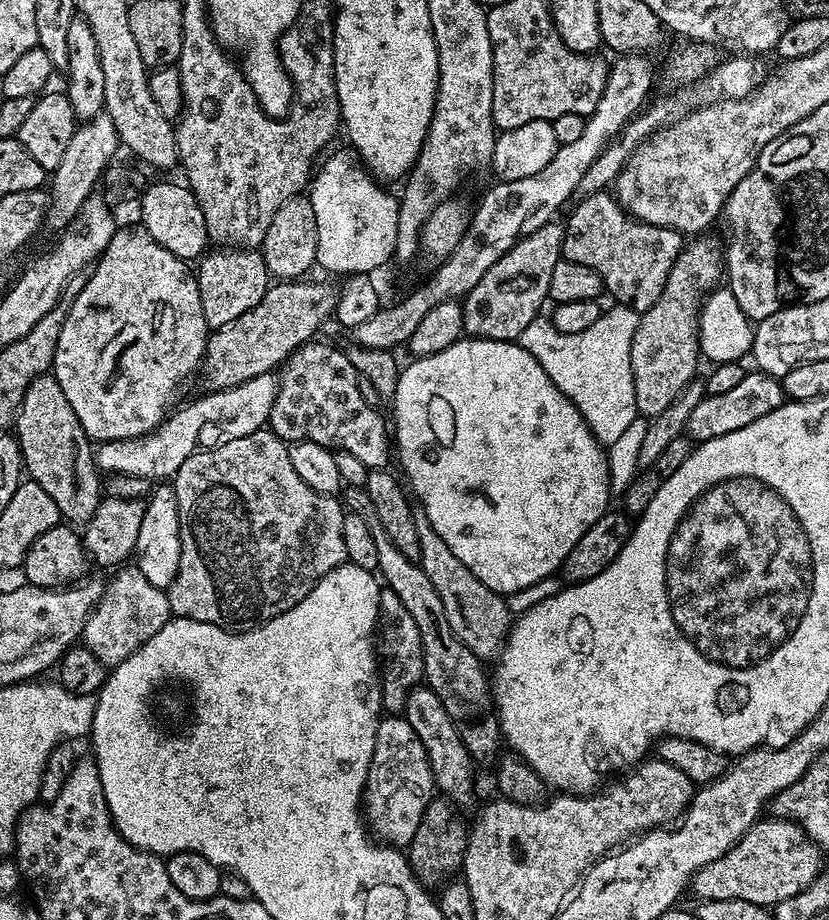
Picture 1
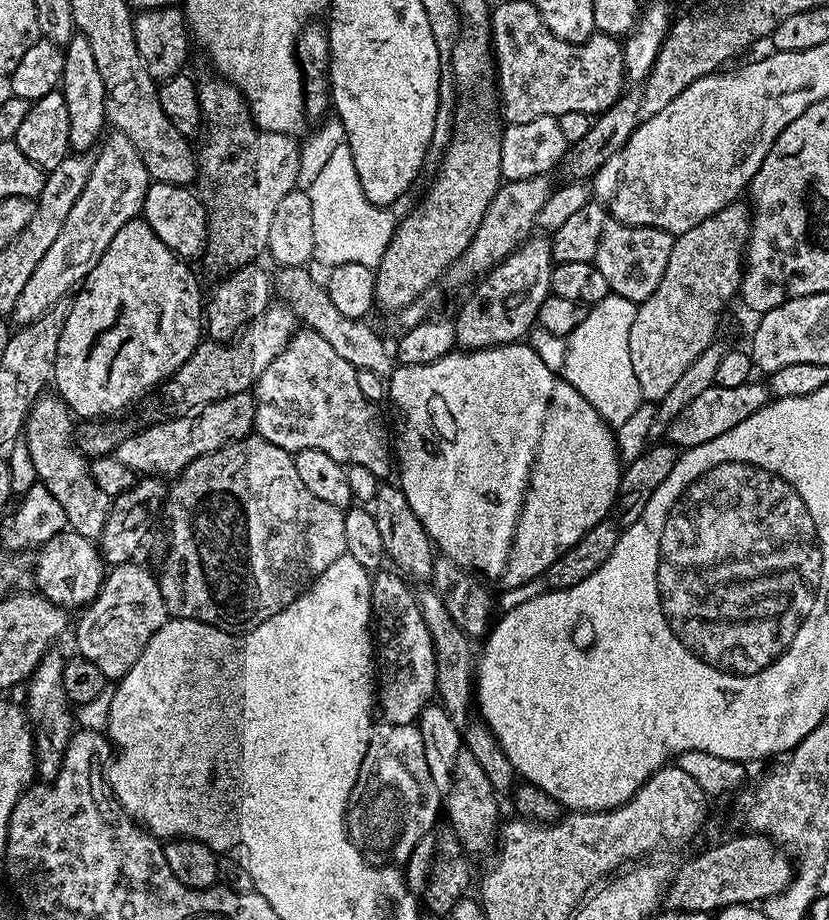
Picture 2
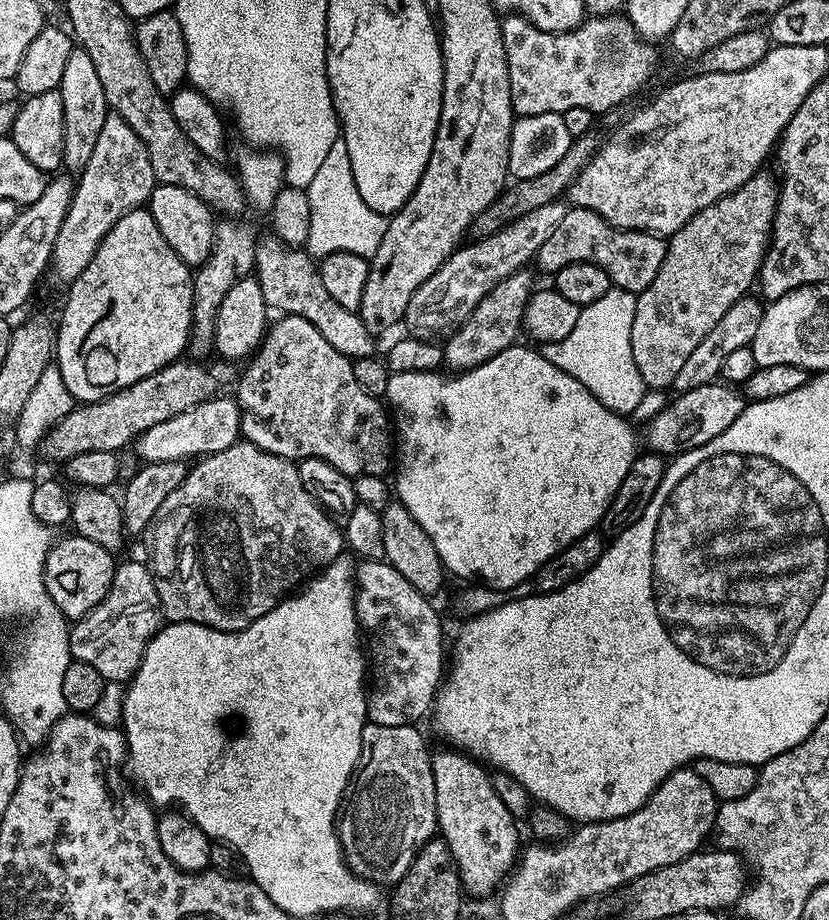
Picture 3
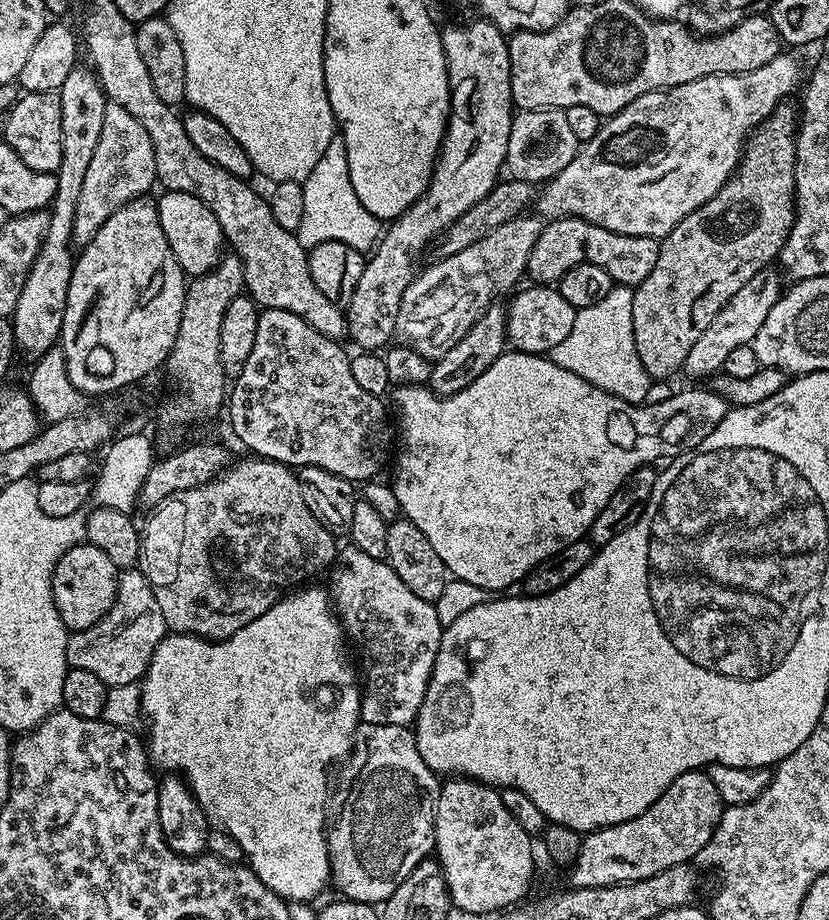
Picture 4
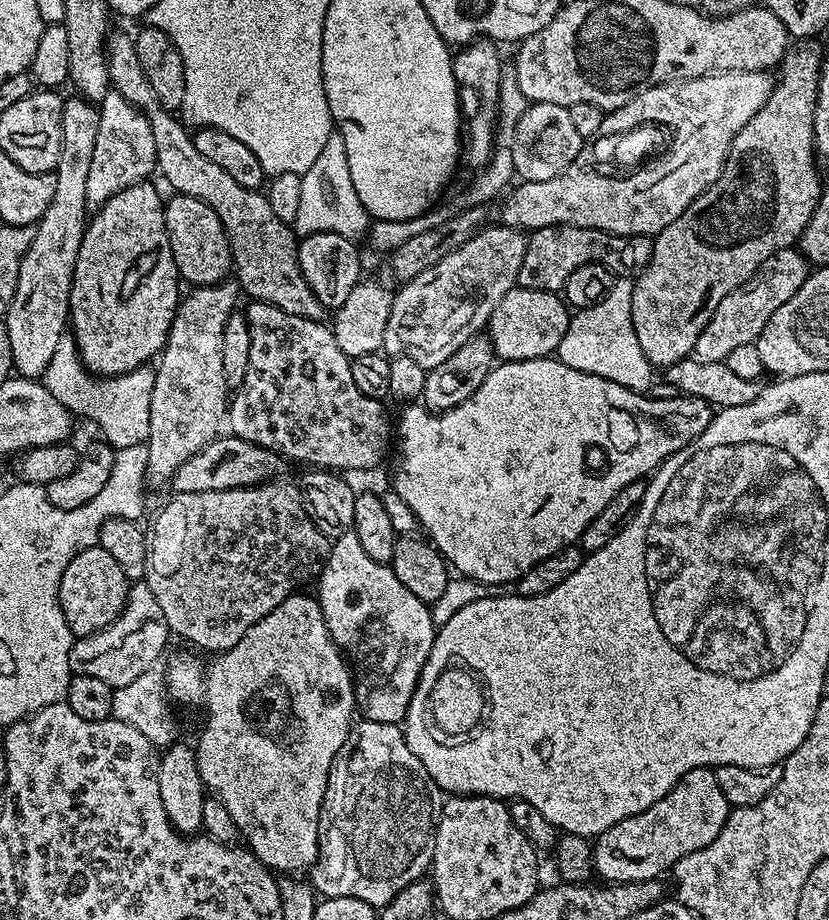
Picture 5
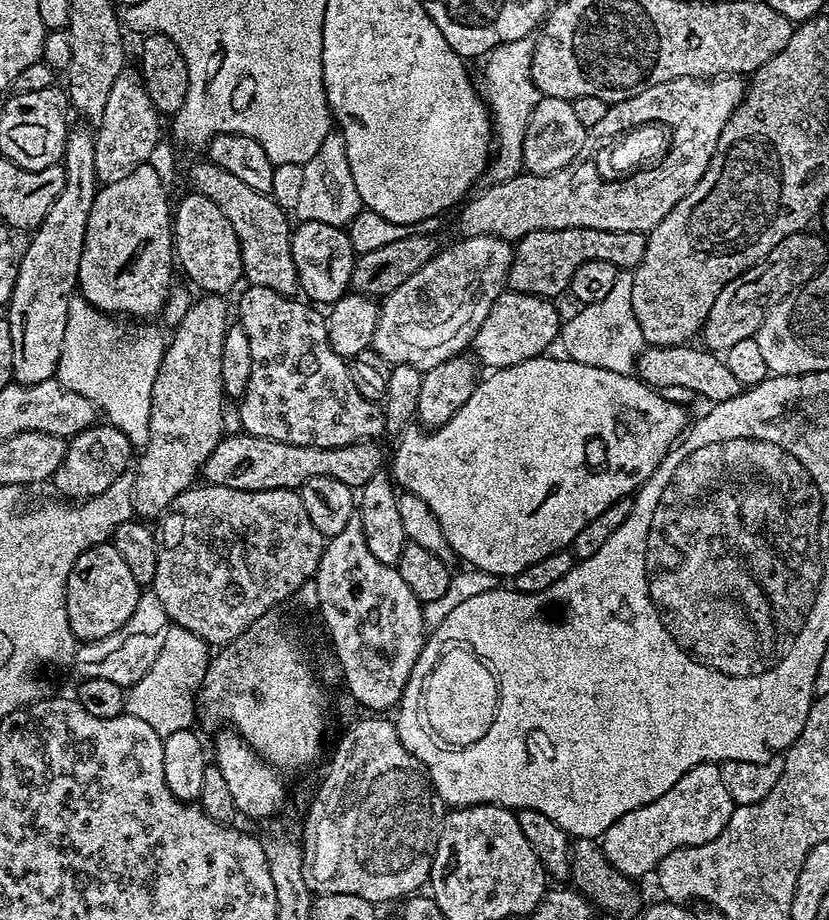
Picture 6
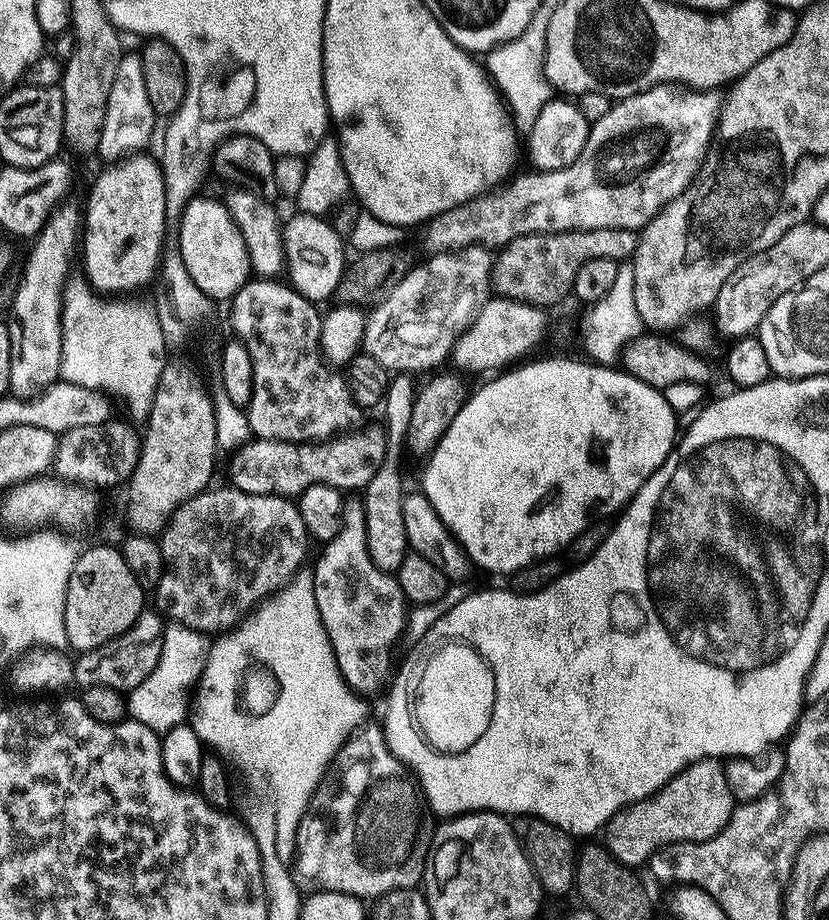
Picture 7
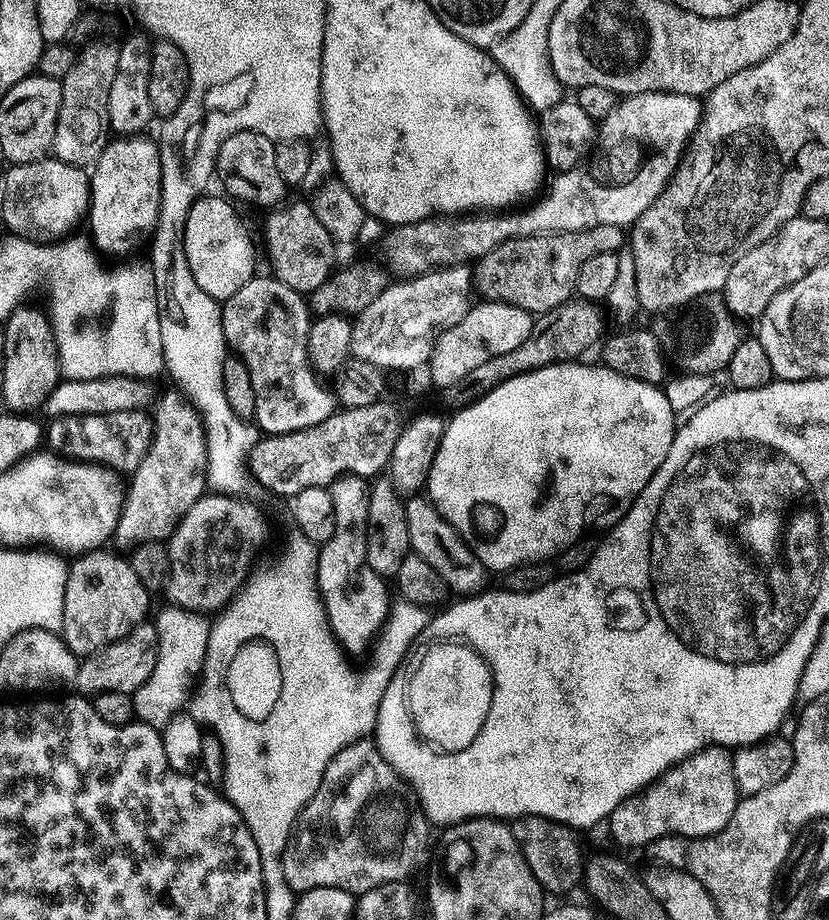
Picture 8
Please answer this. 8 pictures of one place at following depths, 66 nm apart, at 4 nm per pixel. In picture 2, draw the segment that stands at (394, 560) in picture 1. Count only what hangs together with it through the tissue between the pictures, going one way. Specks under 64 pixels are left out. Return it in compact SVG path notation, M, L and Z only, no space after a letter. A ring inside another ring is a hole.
M428 586L423 593L419 593L420 609L422 618L430 630L430 638L434 644L434 666L436 667L436 690L439 703L450 714L455 724L463 726L464 741L470 746L470 754L478 761L478 766L486 770L486 778L490 778L490 786L498 794L511 793L518 783L516 768L506 758L498 738L488 728L488 725L479 718L473 718L467 725L468 707L471 709L474 704L474 648L471 648L470 637L450 618L450 610L442 602L435 588Z

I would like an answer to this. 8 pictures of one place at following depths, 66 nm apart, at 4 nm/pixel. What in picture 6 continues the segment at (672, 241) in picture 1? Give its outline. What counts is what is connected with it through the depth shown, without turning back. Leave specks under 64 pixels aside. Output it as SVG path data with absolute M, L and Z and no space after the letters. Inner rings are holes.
M567 228L566 230L538 230L515 241L512 261L508 263L506 284L513 292L527 296L557 298L569 291L574 270L582 262L605 260L618 270L635 270L646 252L647 235L642 232L622 230L590 230L589 228Z

